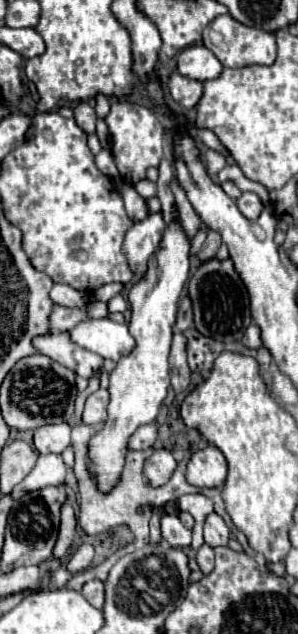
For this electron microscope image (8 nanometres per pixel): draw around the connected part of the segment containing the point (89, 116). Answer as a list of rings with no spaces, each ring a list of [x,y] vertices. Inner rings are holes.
[[[79,103],[79,105],[75,107],[75,121],[77,121],[77,125],[79,125],[87,135],[93,135],[93,133],[95,133],[97,115],[95,115],[95,109],[89,107],[87,103]]]

